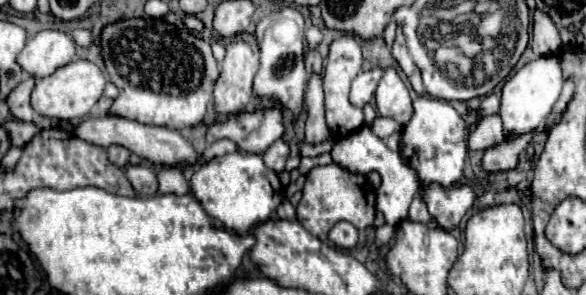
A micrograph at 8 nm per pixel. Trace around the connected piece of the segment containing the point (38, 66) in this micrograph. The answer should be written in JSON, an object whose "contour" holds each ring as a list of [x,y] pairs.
{"contour":[[[40,31],[16,57],[18,65],[34,79],[52,75],[58,67],[76,57],[74,41],[62,31]]]}

